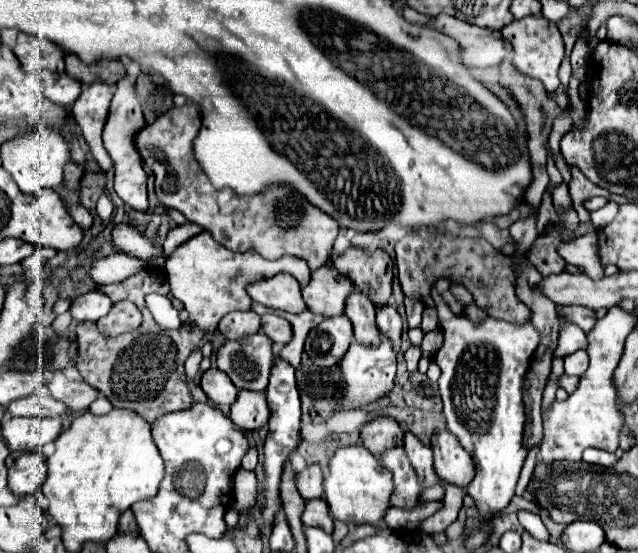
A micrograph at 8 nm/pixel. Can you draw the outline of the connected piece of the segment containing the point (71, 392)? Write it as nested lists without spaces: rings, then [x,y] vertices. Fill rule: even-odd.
[[[54,372],[54,378],[46,384],[52,398],[64,402],[70,412],[82,412],[88,410],[88,406],[96,400],[98,392],[90,388],[82,380],[70,380],[64,376],[64,372]]]

